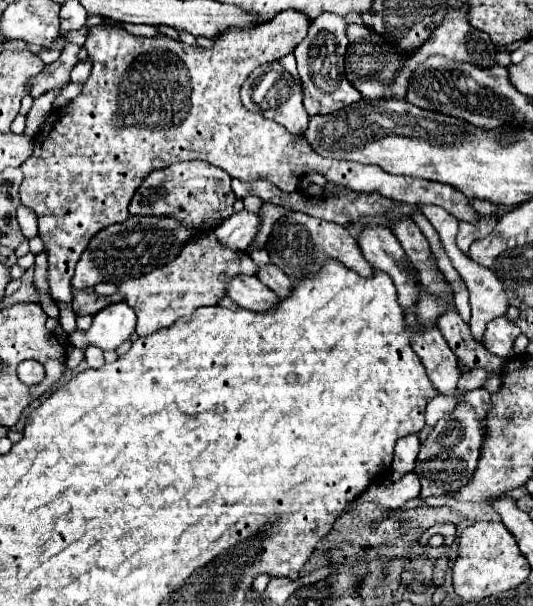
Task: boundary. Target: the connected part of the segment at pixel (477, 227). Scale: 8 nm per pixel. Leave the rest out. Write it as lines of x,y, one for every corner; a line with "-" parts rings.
481,217
479,223
475,223
475,225
461,221
459,223
459,233
457,233
457,247
467,253
469,245
473,241
487,237
495,229
495,223
497,223
495,217

